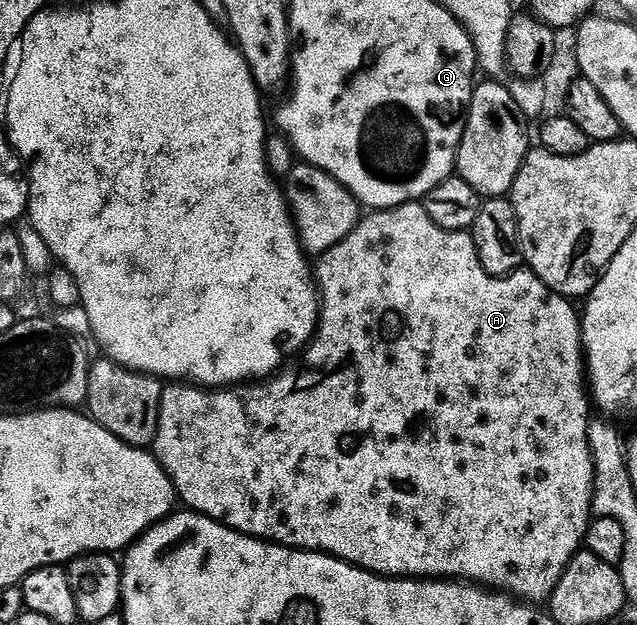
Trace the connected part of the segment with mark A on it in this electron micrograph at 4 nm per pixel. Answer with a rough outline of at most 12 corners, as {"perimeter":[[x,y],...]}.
{"perimeter":[[422,202],[318,256],[295,375],[167,385],[184,508],[547,601],[581,315]]}

